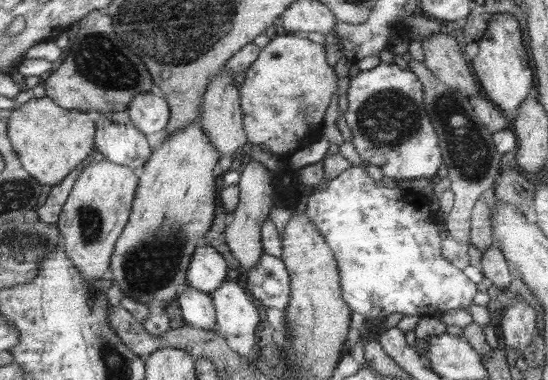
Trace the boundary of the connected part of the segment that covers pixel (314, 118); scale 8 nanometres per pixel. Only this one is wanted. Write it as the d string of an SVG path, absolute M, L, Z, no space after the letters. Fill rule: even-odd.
M287 33L285 35L272 36L271 41L263 47L258 59L252 64L252 66L250 66L250 68L248 68L244 81L240 87L241 106L243 108L243 123L249 137L250 144L259 145L264 151L270 151L272 155L275 155L277 158L282 160L286 156L290 156L292 153L298 151L298 149L302 149L304 145L308 145L308 140L311 138L317 138L320 136L327 110L331 105L331 100L333 99L334 94L338 91L338 75L336 75L334 67L328 63L328 53L324 44L318 45L318 43L310 41L310 39L306 39L305 35L302 34Z

